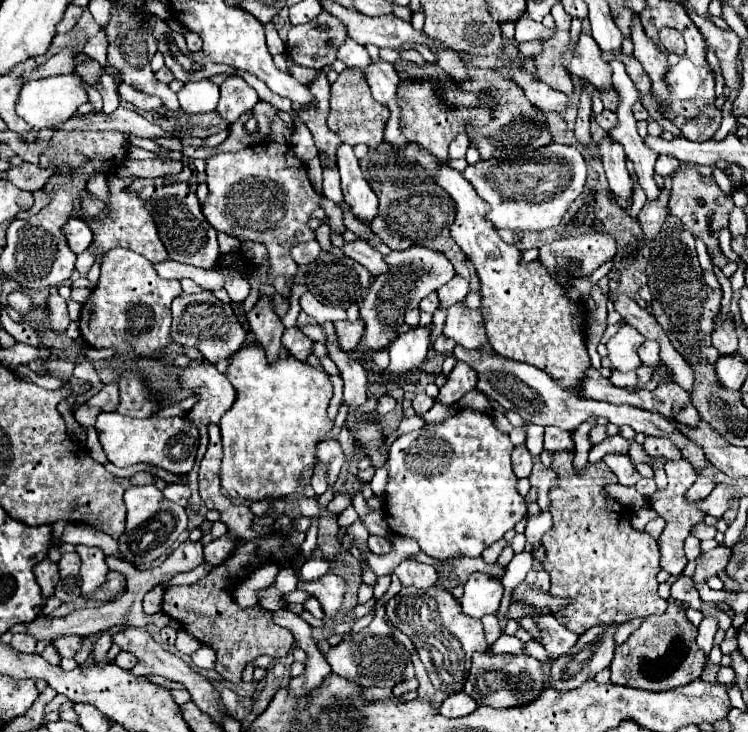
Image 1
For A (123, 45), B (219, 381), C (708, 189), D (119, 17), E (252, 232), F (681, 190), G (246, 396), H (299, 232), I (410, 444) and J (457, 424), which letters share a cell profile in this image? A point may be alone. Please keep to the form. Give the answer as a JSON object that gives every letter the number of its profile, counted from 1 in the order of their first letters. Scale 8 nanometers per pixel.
{"A":1,"B":2,"C":3,"D":1,"E":4,"F":3,"G":5,"H":4,"I":6,"J":6}

